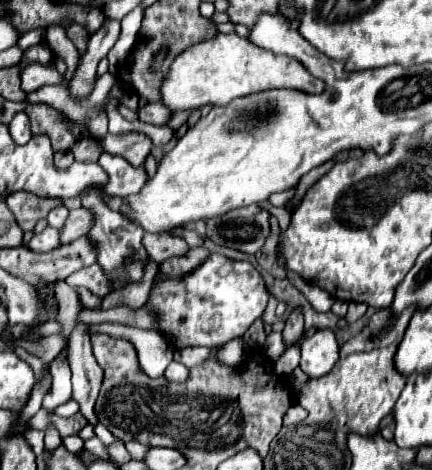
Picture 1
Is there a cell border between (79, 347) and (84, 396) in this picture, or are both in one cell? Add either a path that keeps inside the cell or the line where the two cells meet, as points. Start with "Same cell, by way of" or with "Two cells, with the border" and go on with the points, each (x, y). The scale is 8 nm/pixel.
Same cell, by way of (82, 394)

